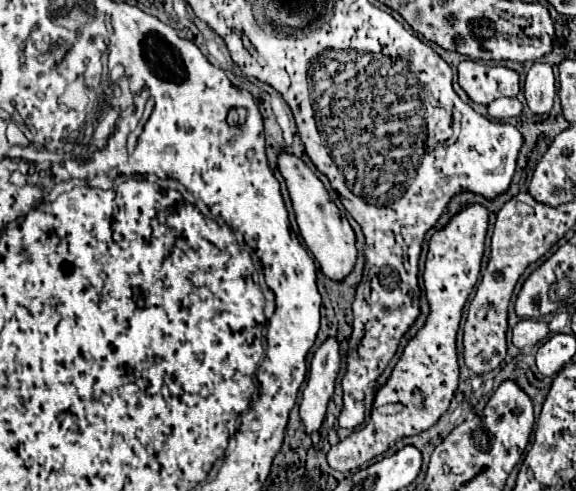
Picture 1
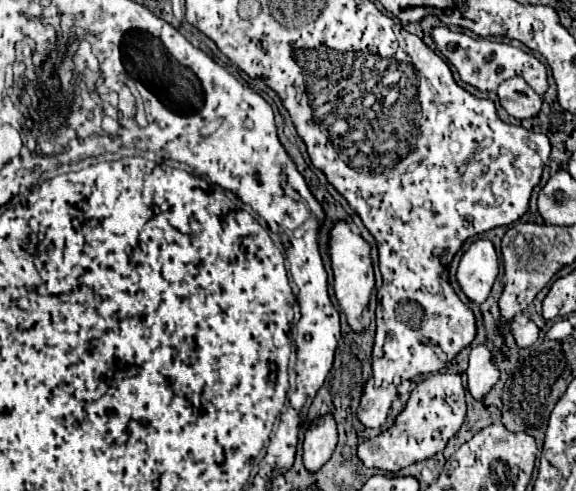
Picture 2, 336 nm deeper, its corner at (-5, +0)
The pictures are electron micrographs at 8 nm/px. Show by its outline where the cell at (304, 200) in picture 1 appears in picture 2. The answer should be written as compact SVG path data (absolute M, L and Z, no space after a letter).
M340 219L330 229L330 241L328 241L328 255L334 271L334 295L338 299L338 305L346 313L346 321L354 331L362 331L360 325L360 313L368 305L370 293L374 289L374 273L372 273L372 261L370 261L370 245L362 235L354 233L350 223Z

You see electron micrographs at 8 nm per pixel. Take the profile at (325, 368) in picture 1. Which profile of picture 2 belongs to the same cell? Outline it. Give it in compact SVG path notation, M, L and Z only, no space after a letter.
M332 413L318 415L304 435L304 465L308 471L318 471L332 455L338 441L336 421Z

